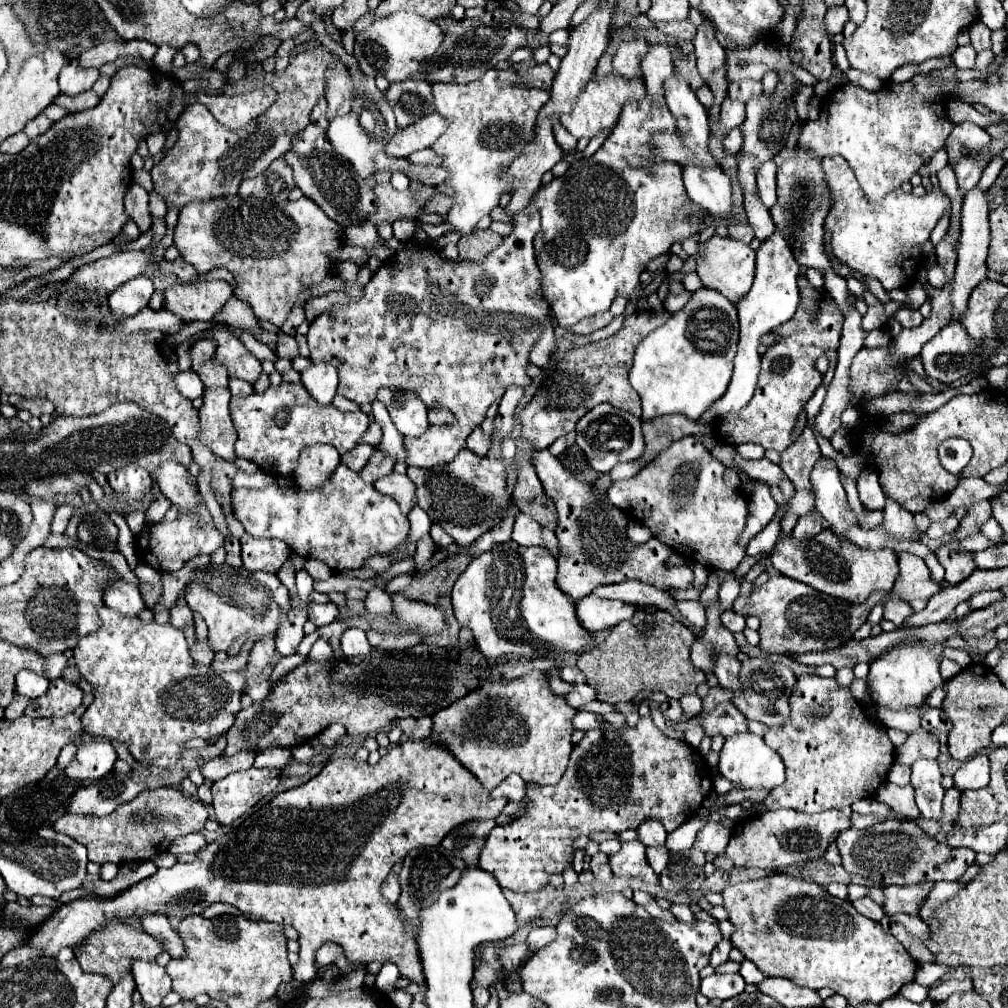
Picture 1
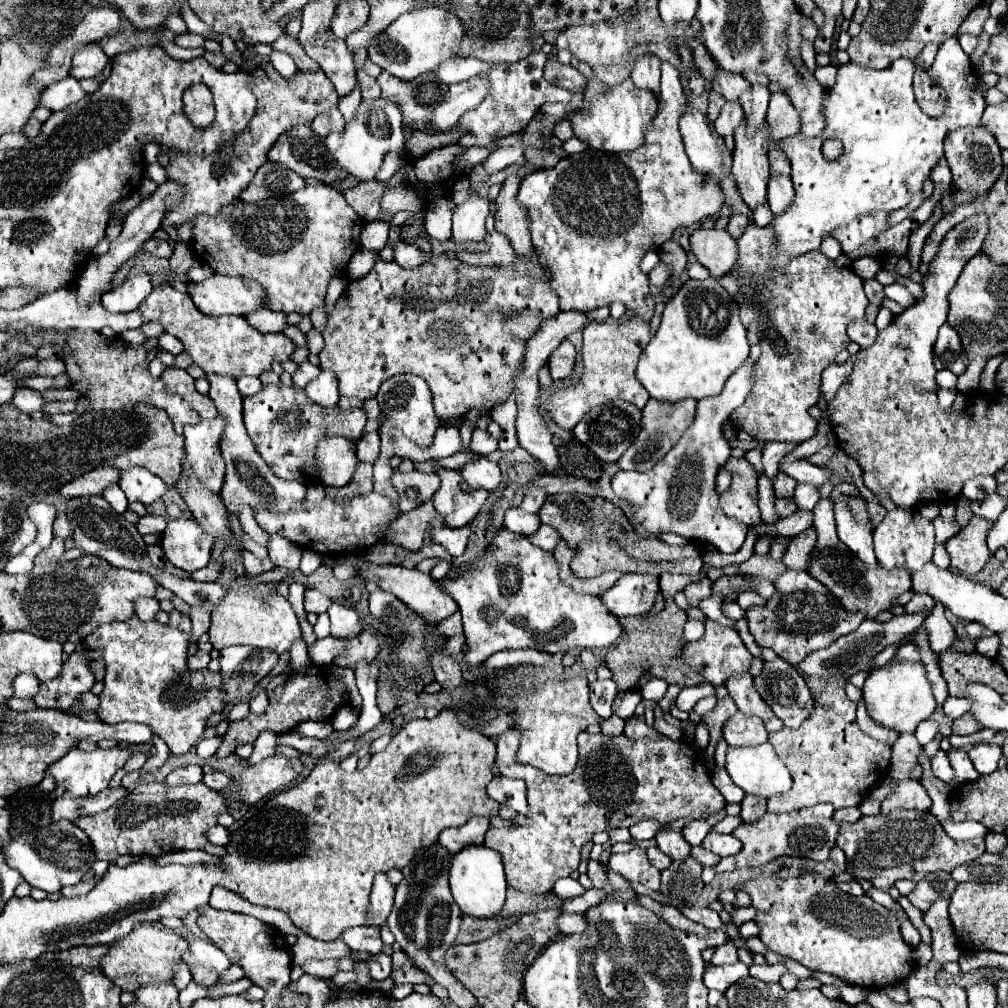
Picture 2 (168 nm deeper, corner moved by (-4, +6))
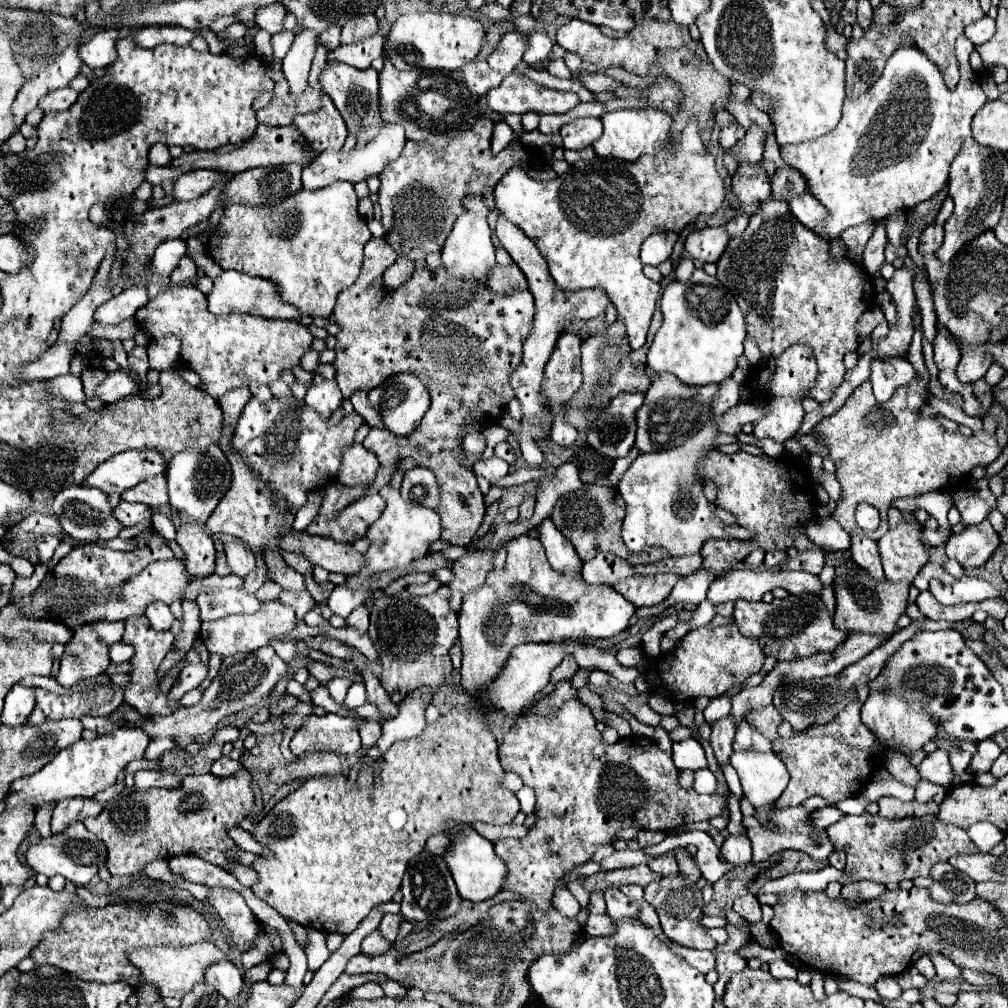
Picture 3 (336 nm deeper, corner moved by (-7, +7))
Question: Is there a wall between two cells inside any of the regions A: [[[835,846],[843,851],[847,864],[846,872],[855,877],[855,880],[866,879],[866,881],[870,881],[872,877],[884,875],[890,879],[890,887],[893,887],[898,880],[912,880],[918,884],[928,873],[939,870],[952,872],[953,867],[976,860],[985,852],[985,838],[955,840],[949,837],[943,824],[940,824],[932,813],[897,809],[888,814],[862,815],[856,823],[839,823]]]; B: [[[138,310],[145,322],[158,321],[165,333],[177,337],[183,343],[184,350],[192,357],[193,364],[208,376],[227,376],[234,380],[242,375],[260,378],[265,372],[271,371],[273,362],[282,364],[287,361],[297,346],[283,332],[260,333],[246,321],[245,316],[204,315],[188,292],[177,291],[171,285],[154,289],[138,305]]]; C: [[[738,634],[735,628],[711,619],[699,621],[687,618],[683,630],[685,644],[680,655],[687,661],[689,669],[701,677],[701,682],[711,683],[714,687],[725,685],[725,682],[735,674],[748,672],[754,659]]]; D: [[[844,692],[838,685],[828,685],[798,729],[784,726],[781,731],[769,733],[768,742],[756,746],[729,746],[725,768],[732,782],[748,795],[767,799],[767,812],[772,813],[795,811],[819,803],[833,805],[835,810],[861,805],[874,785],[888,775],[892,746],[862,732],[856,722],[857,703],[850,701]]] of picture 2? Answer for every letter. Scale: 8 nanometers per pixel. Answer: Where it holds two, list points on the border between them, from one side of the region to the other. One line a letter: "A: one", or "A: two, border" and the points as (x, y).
A: one
B: one
C: two, border (703, 621), (704, 632), (702, 636), (696, 640), (685, 642)
D: two, border (769, 741), (775, 755), (787, 769), (792, 784), (786, 792), (775, 794), (767, 799)

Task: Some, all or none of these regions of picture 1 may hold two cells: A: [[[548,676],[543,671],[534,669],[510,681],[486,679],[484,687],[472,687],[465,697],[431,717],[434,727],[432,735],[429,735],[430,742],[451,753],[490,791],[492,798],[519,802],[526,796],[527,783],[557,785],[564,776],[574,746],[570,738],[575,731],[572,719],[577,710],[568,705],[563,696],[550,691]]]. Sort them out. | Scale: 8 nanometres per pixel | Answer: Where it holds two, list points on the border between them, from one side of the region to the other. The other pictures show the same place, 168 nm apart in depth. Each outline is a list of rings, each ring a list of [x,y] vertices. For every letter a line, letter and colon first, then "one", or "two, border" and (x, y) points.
A: two, border (527, 782), (516, 772), (512, 772), (490, 791)

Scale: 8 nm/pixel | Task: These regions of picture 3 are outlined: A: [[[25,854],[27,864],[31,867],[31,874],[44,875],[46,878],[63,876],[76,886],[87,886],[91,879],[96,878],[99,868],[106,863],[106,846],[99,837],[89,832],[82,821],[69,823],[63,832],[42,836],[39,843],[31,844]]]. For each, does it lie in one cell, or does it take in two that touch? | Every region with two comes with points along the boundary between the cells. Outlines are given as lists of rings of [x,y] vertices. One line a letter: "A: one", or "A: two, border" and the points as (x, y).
A: one

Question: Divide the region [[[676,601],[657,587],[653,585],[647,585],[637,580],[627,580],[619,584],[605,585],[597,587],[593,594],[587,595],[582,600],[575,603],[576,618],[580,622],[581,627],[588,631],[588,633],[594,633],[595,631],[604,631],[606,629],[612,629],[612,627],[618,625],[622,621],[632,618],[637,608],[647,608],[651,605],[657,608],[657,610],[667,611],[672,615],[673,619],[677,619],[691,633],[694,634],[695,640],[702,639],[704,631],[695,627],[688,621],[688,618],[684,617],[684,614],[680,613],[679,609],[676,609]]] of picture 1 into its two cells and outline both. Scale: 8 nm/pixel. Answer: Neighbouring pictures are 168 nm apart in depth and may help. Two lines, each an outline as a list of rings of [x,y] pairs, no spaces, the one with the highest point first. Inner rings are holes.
[[[627,580],[619,584],[597,587],[593,594],[608,600],[622,601],[636,606],[636,608],[647,608],[653,605],[657,610],[667,611],[673,619],[677,619],[686,626],[694,634],[695,640],[703,638],[703,629],[695,627],[691,621],[688,621],[688,618],[685,618],[684,614],[676,609],[677,602],[668,593],[653,585],[647,585],[637,580]]]
[[[595,594],[587,595],[575,603],[576,618],[581,627],[594,633],[612,629],[622,621],[632,618],[636,606],[617,600],[608,600],[597,597]]]

